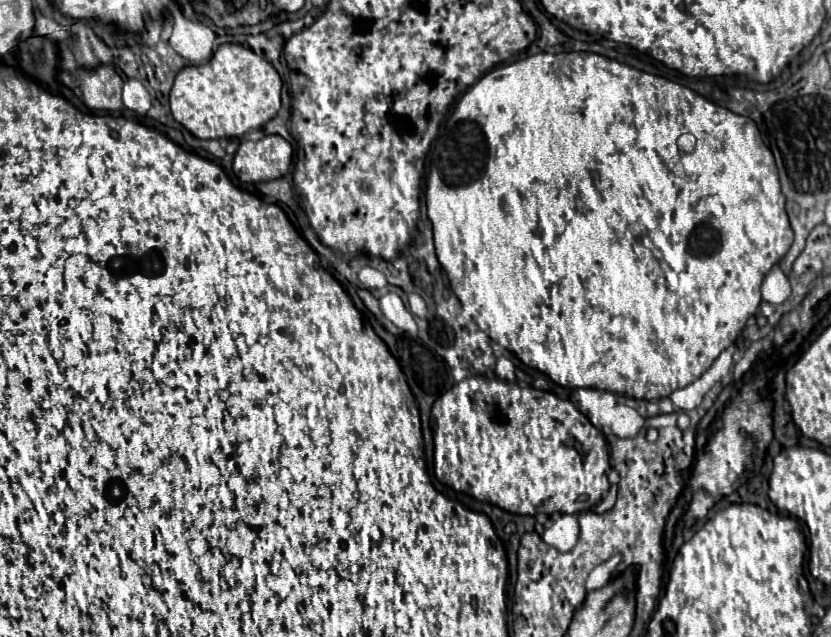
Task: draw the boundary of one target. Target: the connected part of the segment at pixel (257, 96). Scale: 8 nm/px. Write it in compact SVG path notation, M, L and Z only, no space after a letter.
M221 44L207 64L179 70L169 104L173 118L197 138L241 138L247 130L263 128L279 112L279 96L281 78L265 58L241 44Z

